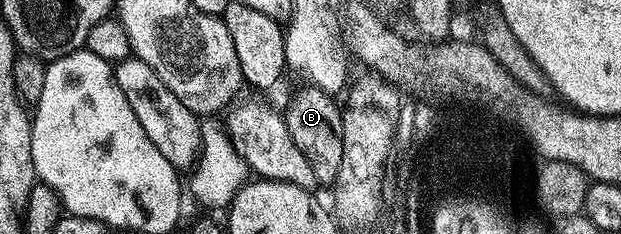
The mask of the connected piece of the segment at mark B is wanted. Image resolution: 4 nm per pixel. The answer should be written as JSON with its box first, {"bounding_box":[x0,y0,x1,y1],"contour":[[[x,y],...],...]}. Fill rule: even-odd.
{"bounding_box":[282,85,343,185],"contour":[[[303,85],[299,92],[287,103],[287,111],[282,112],[285,125],[293,137],[294,144],[301,149],[313,169],[319,185],[334,184],[337,169],[341,169],[343,152],[343,112],[340,104],[335,104],[330,94],[314,85]]]}

